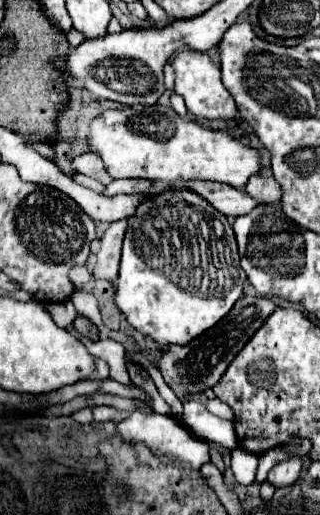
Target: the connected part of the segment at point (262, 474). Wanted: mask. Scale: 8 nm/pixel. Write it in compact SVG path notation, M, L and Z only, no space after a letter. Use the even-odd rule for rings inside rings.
M272 448L267 452L261 454L259 457L259 464L256 473L256 481L262 484L267 480L269 471L279 462L288 459L289 453L285 452L282 448Z

